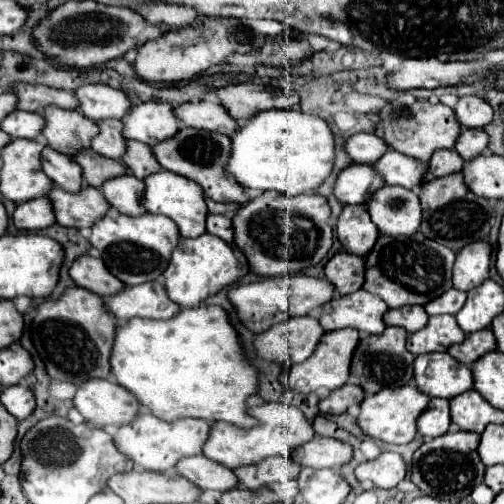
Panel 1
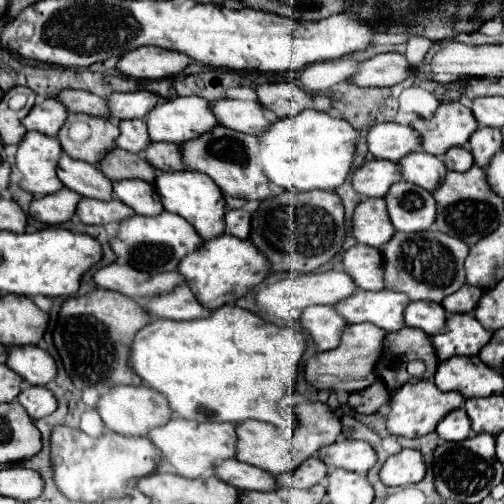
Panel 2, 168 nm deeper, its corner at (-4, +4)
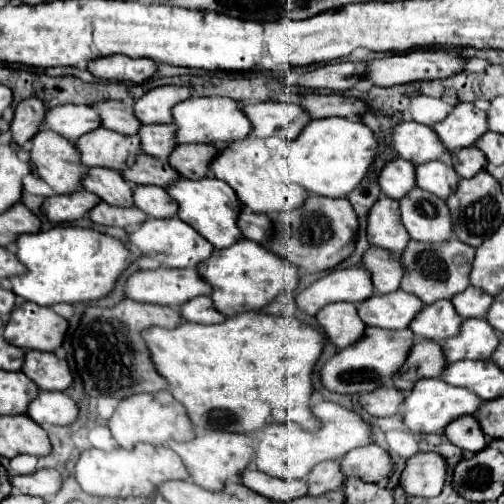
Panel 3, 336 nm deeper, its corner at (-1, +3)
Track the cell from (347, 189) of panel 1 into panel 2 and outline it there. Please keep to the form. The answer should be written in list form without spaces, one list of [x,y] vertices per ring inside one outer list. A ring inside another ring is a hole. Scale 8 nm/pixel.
[[[373,160],[363,164],[353,174],[353,188],[363,196],[383,198],[397,180],[403,180],[401,168],[397,168],[397,162]]]

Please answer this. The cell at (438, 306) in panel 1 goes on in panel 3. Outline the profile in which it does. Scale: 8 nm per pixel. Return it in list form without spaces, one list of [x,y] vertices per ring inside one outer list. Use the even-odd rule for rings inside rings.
[[[470,285],[466,291],[454,295],[450,301],[462,319],[470,319],[470,317],[484,317],[486,315],[486,309],[490,307],[492,295]]]

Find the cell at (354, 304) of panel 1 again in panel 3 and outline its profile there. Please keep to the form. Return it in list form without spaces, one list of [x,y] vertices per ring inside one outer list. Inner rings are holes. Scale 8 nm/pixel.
[[[394,291],[388,295],[372,295],[358,303],[358,315],[366,325],[382,329],[406,329],[424,303],[406,291]]]

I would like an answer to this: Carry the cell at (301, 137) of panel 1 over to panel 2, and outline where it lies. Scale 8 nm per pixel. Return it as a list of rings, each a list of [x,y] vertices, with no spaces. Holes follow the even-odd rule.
[[[305,110],[293,118],[277,120],[263,136],[257,138],[259,138],[259,153],[261,148],[265,160],[262,162],[257,154],[257,164],[269,176],[269,180],[275,186],[291,192],[305,192],[315,188],[335,190],[345,182],[353,166],[359,132],[343,118],[333,118],[327,112]]]

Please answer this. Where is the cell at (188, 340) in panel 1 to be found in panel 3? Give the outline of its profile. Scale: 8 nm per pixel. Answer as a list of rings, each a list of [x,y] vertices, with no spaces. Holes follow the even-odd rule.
[[[248,311],[228,317],[218,325],[200,325],[182,321],[174,329],[150,327],[142,331],[142,339],[150,351],[156,371],[168,381],[168,391],[180,401],[196,429],[222,429],[232,433],[252,433],[270,423],[298,423],[302,429],[318,429],[316,417],[310,413],[312,367],[322,353],[324,335],[294,317],[266,315]]]

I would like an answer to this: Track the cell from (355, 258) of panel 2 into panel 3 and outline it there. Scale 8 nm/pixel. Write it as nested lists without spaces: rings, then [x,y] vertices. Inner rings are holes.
[[[370,247],[362,257],[362,269],[370,273],[376,293],[392,293],[402,279],[402,265],[396,253],[380,247]]]

